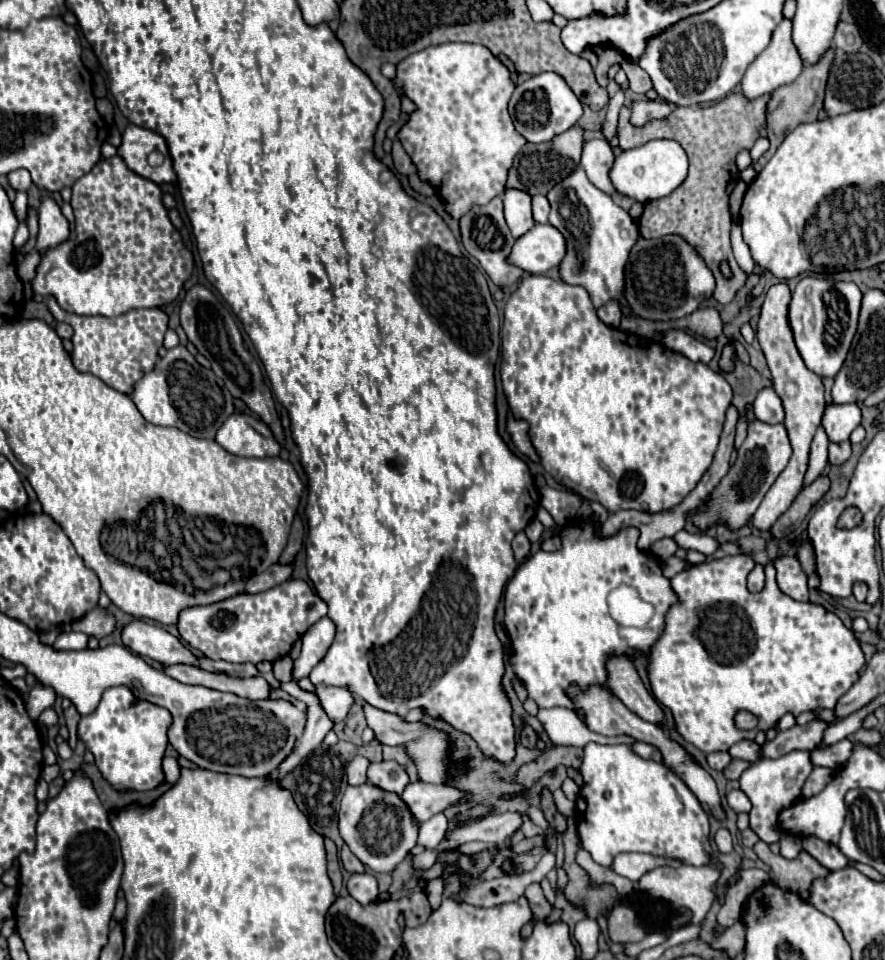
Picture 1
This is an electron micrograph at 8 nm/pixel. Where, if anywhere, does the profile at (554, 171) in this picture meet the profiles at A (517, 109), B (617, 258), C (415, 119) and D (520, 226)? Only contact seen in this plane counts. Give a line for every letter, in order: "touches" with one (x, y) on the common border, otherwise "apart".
A: touches (553, 137)
B: touches (562, 180)
C: touches (512, 164)
D: touches (520, 190)

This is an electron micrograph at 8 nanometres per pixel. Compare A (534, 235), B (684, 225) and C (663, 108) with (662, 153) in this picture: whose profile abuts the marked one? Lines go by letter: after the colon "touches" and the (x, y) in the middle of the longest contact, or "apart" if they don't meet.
A: apart
B: touches (685, 154)
C: apart

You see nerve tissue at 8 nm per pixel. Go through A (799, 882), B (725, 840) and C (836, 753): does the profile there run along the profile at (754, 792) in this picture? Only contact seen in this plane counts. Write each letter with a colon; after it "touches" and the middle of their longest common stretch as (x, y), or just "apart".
A: touches (764, 842)
B: apart
C: touches (810, 760)

